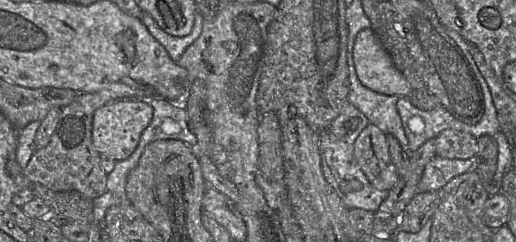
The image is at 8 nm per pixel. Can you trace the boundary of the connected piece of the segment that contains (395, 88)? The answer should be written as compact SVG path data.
M372 28L361 30L351 49L356 75L365 87L385 95L407 97L412 87L396 68Z

